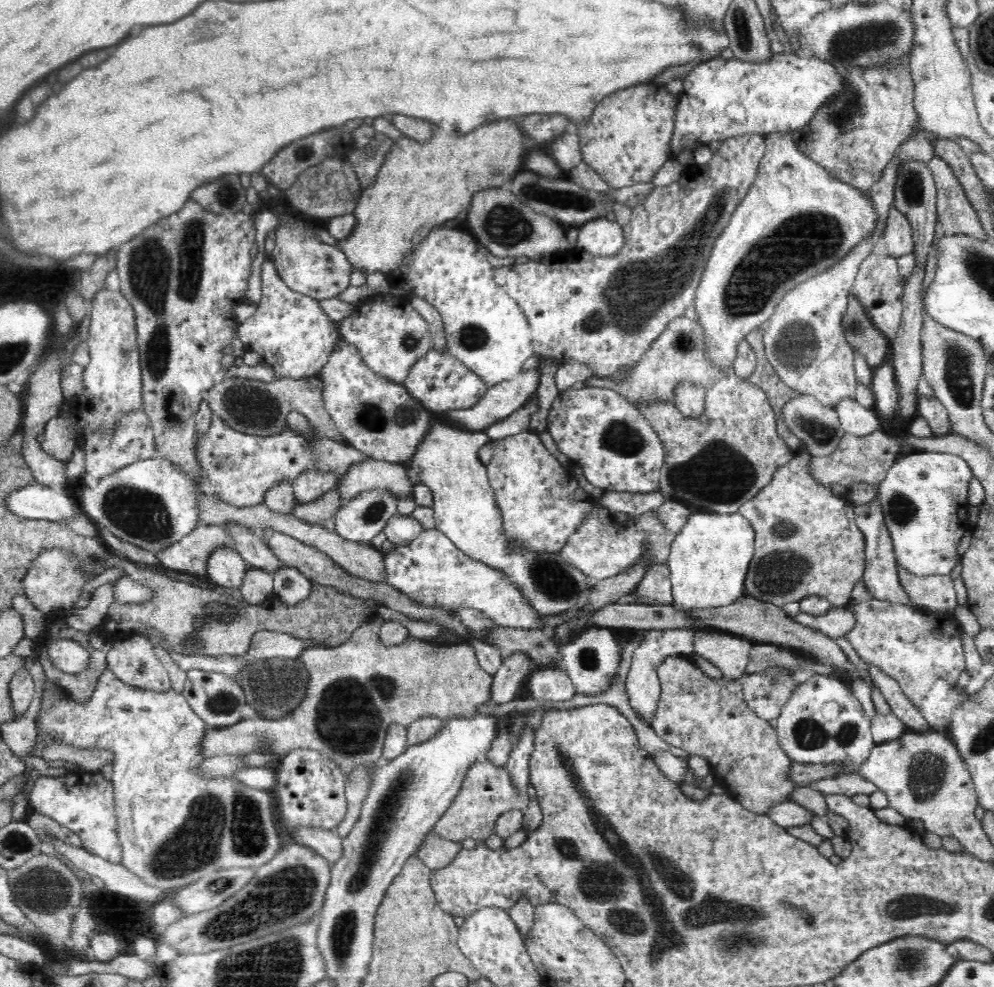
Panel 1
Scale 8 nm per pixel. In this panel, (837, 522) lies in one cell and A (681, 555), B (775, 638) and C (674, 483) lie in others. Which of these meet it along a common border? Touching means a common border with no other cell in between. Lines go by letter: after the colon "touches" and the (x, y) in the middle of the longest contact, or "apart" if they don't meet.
A: touches (753, 546)
B: touches (764, 601)
C: touches (768, 482)

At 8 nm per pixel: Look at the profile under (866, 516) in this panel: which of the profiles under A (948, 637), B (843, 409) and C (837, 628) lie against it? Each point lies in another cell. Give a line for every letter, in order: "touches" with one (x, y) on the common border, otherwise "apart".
A: touches (897, 603)
B: apart
C: apart

